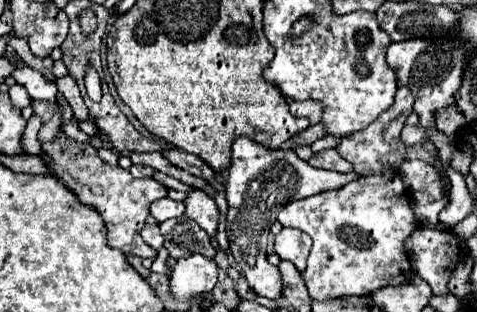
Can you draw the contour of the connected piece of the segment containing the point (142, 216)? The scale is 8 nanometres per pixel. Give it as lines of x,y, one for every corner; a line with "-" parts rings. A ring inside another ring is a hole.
63,131
53,143
43,143
43,149
47,153
43,161
51,167
55,177
63,181
67,189
71,189
83,203
95,207
103,215
107,227
107,239
111,247
121,249
123,253
133,253
141,259
157,259
157,251
141,239
139,231
145,225
151,203
167,197
169,189
165,185
157,183
151,177
135,179
127,169
121,169
119,165
111,167
103,163
91,145
71,141
65,137

